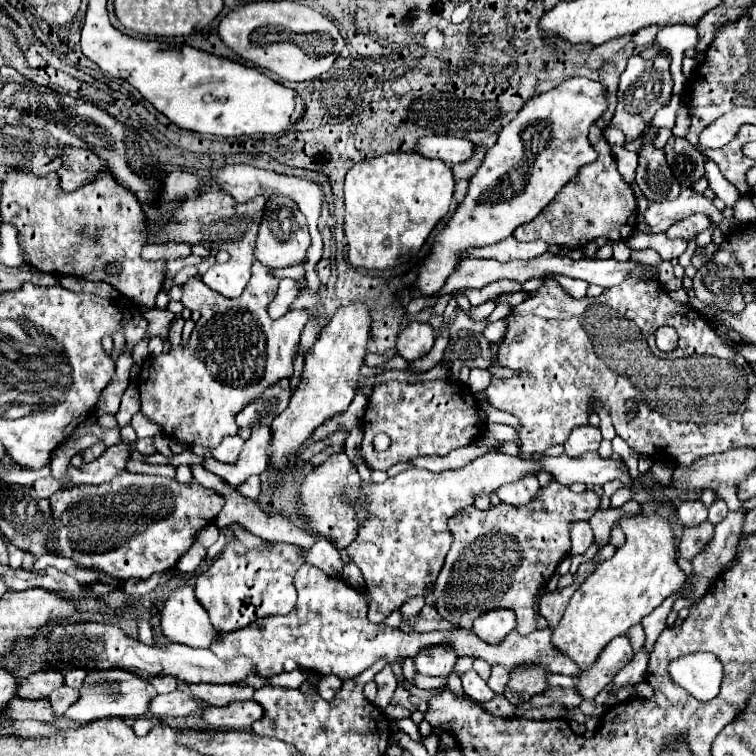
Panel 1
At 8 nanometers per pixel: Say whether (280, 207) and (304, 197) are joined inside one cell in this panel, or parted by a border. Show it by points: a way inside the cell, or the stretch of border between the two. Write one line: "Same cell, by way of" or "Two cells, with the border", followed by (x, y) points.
Two cells, with the border (269, 197), (291, 198), (306, 217), (311, 236), (311, 246), (307, 253), (305, 267)

